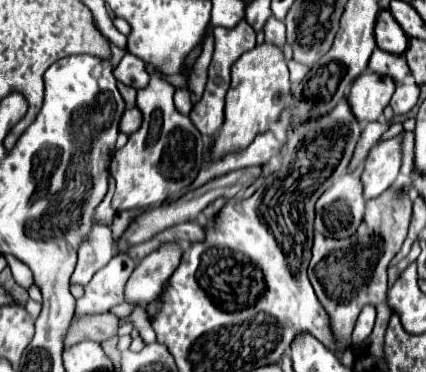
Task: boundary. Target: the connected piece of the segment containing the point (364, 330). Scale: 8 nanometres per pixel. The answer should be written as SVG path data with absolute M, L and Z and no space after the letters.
M365 306L365 310L361 310L359 318L357 318L357 326L353 328L353 334L351 334L351 346L359 346L363 340L369 338L371 330L373 330L373 324L375 324L375 306Z

